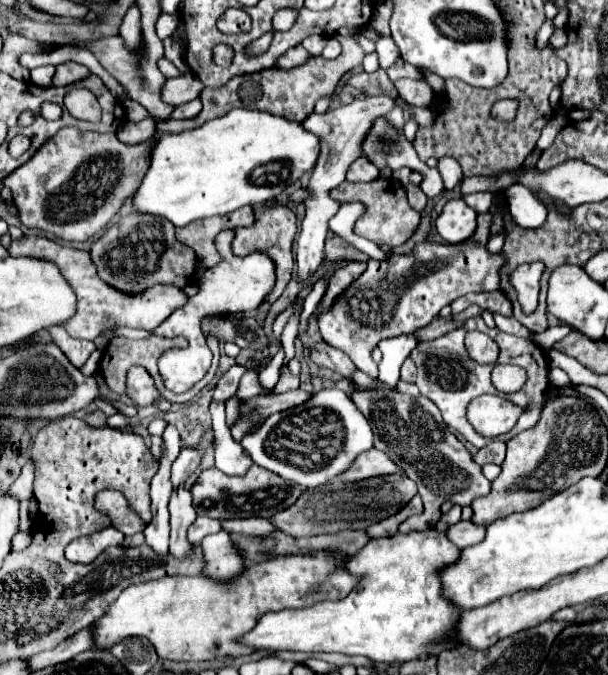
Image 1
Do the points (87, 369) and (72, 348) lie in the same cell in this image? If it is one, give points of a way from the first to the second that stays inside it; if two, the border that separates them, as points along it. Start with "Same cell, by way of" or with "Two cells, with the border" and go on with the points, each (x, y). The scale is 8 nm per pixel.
Two cells, with the border (79, 368), (82, 367), (82, 365), (84, 365), (84, 363), (88, 360), (88, 357), (96, 350)

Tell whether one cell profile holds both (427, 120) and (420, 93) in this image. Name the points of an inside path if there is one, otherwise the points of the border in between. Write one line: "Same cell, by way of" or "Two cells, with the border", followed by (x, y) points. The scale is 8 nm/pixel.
Two cells, with the border (412, 106), (420, 107), (422, 109), (431, 109)

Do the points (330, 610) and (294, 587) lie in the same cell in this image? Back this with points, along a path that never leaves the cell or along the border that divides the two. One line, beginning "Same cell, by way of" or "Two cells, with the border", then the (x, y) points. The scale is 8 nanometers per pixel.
Two cells, with the border (265, 614), (270, 611), (281, 611), (287, 608), (306, 608), (315, 602), (322, 602), (323, 600), (344, 600), (358, 582)

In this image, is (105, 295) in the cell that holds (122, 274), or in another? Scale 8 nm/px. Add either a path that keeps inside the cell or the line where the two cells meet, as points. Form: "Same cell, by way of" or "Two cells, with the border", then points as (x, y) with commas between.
Two cells, with the border (89, 251), (92, 261), (95, 263), (97, 274), (106, 283), (116, 287), (117, 290), (140, 292), (158, 283), (184, 288)

